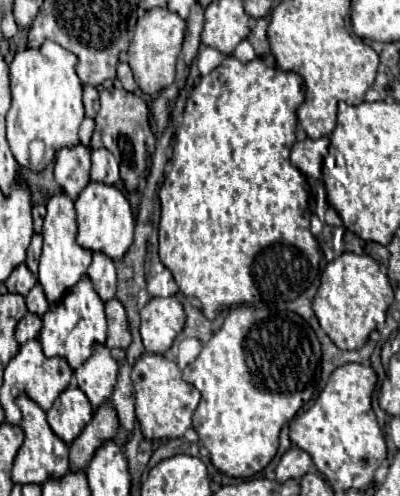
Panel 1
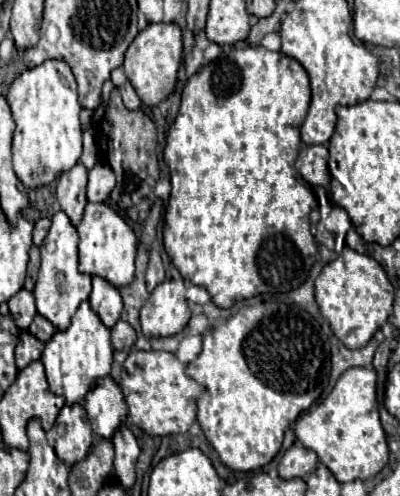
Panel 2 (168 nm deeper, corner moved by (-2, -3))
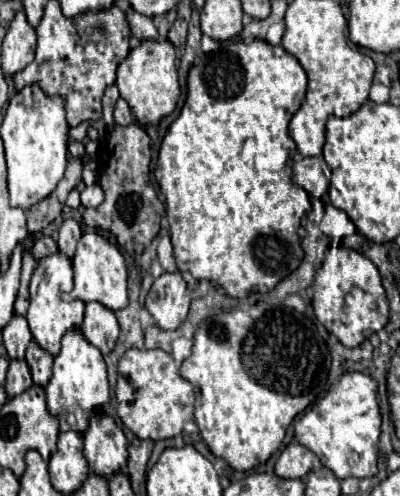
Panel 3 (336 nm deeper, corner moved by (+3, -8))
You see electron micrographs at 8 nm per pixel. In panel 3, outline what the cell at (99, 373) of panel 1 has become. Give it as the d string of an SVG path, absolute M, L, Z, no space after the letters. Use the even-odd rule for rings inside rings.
M91 416L83 438L91 472L109 478L127 464L127 438L111 416Z

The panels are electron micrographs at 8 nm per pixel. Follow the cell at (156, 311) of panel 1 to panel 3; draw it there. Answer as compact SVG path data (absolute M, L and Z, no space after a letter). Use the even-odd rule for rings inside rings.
M179 272L161 274L145 300L147 312L155 318L155 326L161 330L177 330L187 318L191 298L187 296L187 284Z

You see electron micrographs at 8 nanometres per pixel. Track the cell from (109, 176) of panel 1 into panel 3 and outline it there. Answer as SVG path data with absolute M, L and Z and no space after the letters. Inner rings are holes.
M99 184L85 186L85 190L81 192L81 204L89 208L89 206L99 206L101 202L103 202L103 188Z

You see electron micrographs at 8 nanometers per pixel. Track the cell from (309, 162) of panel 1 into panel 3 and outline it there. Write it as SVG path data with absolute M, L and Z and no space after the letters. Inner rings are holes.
M313 156L313 158L299 158L299 160L295 160L292 169L293 182L297 186L301 186L303 190L307 190L309 196L321 198L327 192L329 180L323 176L321 158L317 158L317 156Z

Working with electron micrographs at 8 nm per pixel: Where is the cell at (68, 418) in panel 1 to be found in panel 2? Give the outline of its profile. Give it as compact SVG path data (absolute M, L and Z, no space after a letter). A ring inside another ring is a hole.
M64 405L48 435L50 435L50 443L54 443L54 451L58 459L66 467L72 467L78 461L82 461L94 445L94 433L90 429L82 405L72 405L72 407Z

